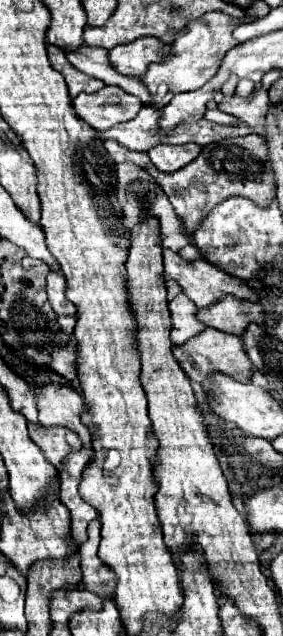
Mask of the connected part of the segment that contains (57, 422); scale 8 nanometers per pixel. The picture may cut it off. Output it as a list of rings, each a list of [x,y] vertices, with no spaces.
[[[45,385],[33,387],[39,405],[39,423],[45,427],[69,427],[75,431],[85,449],[91,449],[91,435],[89,429],[81,423],[83,413],[83,397],[75,389],[59,387],[59,385]]]

